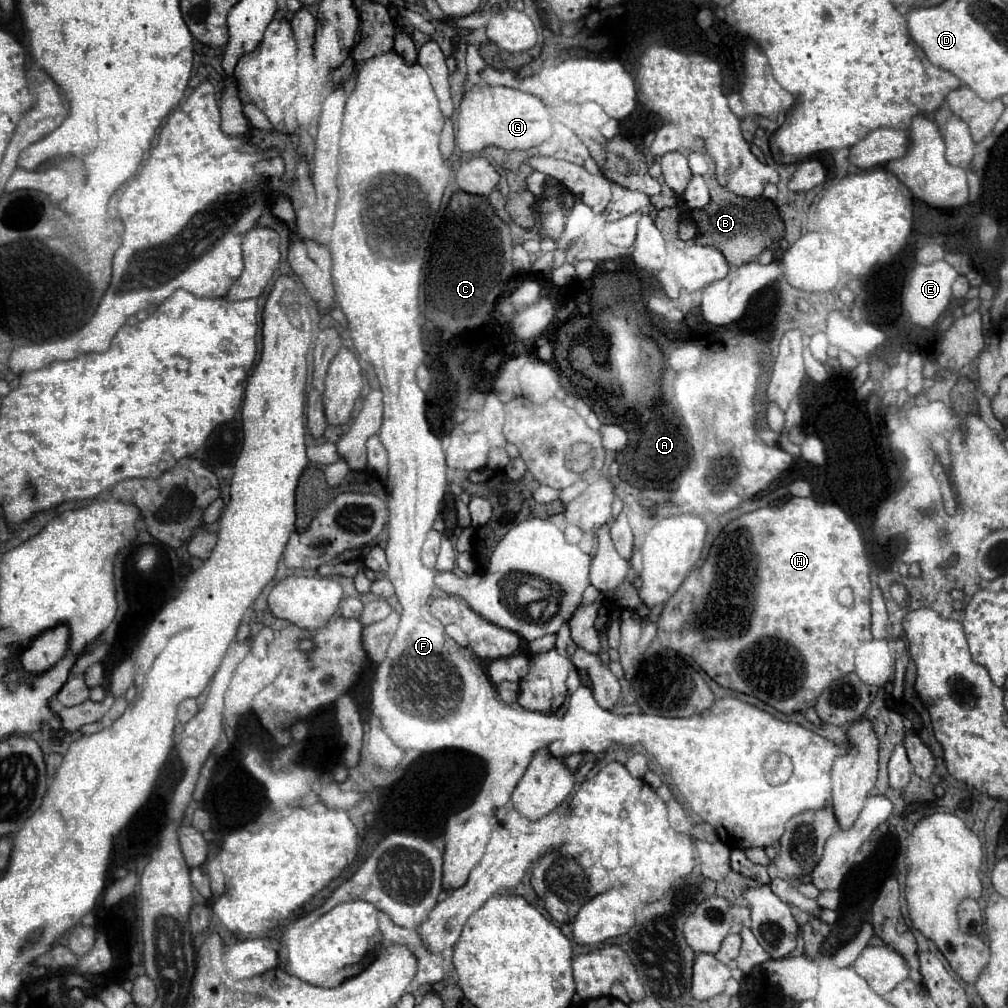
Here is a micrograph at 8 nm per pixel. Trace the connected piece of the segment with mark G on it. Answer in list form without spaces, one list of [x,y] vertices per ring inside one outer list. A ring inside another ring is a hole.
[[[481,83],[481,85],[473,85],[461,101],[457,147],[465,153],[481,151],[487,145],[495,145],[505,151],[531,149],[547,141],[551,133],[553,133],[551,113],[547,105],[543,105],[541,99],[531,93],[511,87],[493,87]]]

